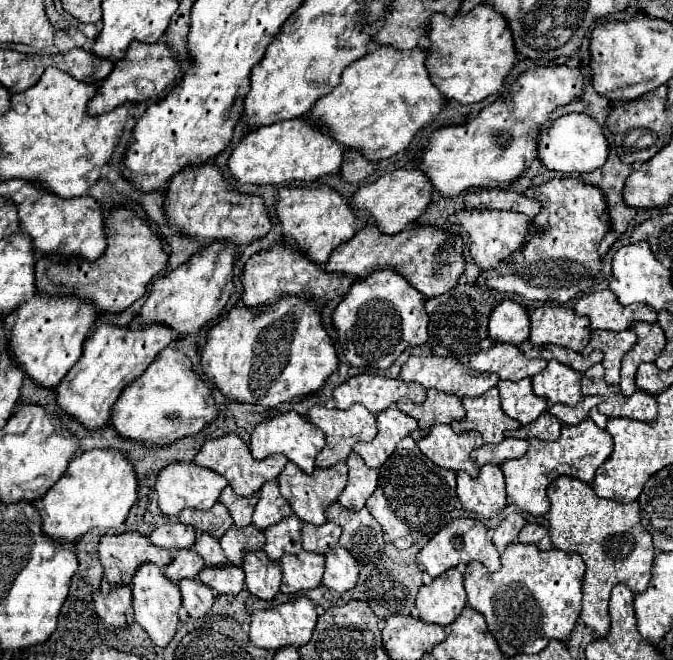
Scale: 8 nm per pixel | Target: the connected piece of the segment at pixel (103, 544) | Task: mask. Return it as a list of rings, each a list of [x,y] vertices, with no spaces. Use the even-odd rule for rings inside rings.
[[[140,533],[102,535],[98,545],[98,557],[104,567],[104,579],[108,585],[130,585],[136,569],[144,563],[166,567],[172,561],[172,553],[150,545]]]

